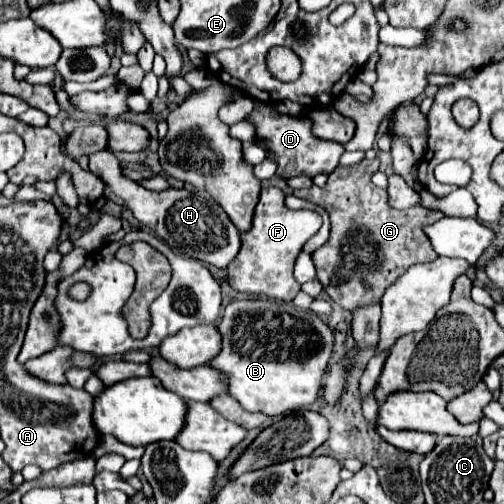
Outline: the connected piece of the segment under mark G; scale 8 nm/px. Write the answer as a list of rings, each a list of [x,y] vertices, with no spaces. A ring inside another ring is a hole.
[[[361,160],[359,164],[333,170],[329,174],[329,180],[323,188],[311,186],[307,190],[293,190],[295,196],[301,196],[309,202],[315,202],[323,206],[331,218],[331,236],[325,246],[315,250],[313,264],[317,268],[317,278],[323,284],[323,290],[331,296],[335,304],[339,304],[343,310],[355,310],[357,306],[365,304],[377,304],[383,296],[383,292],[401,276],[405,270],[417,262],[431,262],[437,258],[437,252],[433,250],[427,234],[423,232],[425,226],[441,220],[445,214],[437,210],[427,210],[423,206],[407,208],[407,210],[393,210],[387,204],[387,192],[383,188],[377,188],[371,182],[371,174],[379,168],[379,160]]]

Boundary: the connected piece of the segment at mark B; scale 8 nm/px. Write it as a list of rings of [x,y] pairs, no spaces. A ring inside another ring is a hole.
[[[237,300],[225,308],[225,316],[219,322],[219,332],[223,336],[223,350],[211,362],[211,366],[229,374],[229,394],[247,412],[279,416],[297,408],[307,408],[319,398],[319,392],[323,388],[321,380],[329,366],[335,336],[333,330],[311,310],[301,310],[291,302]]]

